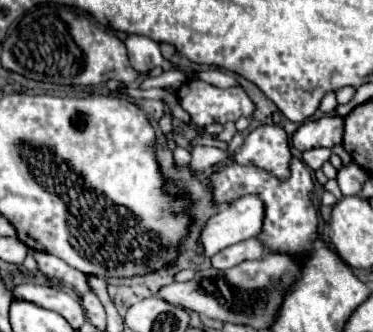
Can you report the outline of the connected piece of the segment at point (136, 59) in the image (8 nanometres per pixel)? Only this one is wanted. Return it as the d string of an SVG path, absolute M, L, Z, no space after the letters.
M131 34L125 40L125 46L127 46L127 52L129 52L131 66L143 76L147 76L149 70L155 68L155 66L161 66L164 71L171 70L174 66L169 61L163 60L159 44L153 42L151 38L147 38L147 36Z

